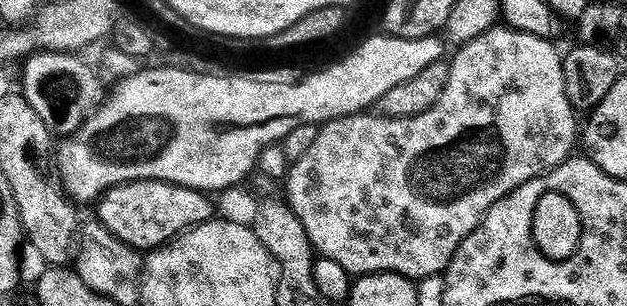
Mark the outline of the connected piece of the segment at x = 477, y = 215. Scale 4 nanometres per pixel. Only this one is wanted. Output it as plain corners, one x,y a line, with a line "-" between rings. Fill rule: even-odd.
496,27
488,31
485,35
481,35
477,39
473,39
468,45
462,46
458,50
459,53
455,57
455,62
450,62
449,68
451,74
449,75
449,83
445,87
445,91
441,95
441,99
436,105
429,111
425,111
421,115
416,117
392,117
390,115
380,115
375,111
364,111
362,113
356,113
354,115
348,115
346,117
336,117
328,120
328,125
320,128
316,135
316,142
313,143
309,151
305,153
304,157
290,166
289,172
285,178
285,186
287,185
287,194
285,194
286,200
291,206
291,210
297,215
297,219
301,219
301,223
305,227
305,231
309,235
311,240
311,246
315,249
316,254
319,257
328,257
333,259
333,263
341,263
341,267
345,267
345,271
352,275
366,275
368,273
396,273
402,277
409,277
412,279
422,279
425,277
437,277
446,274
449,263
453,259
453,255
457,251
457,247
461,247
461,243
470,233
475,232
476,227
483,221
483,216
494,207
498,201
505,199
515,190
517,187
521,187
525,183
529,183
535,177
541,177
544,173
550,173
551,170
556,169
561,163
565,163
568,157
572,156
576,152
575,141
577,145
577,129
575,133
575,117
577,117
577,111
571,105
572,94
568,93
566,85
565,75
565,57
562,53
559,54
557,50
551,46
552,42
546,37
538,37
532,33
522,33
516,29
510,27

